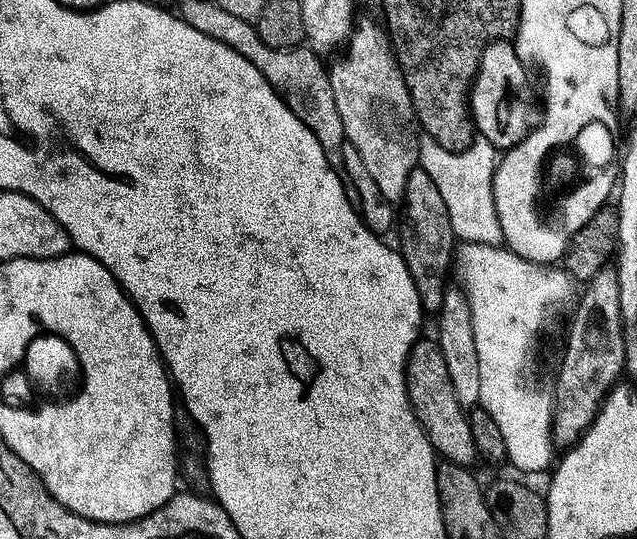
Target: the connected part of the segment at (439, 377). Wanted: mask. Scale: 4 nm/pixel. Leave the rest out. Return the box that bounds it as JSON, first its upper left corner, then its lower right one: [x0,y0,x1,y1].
[407,342,480,468]

